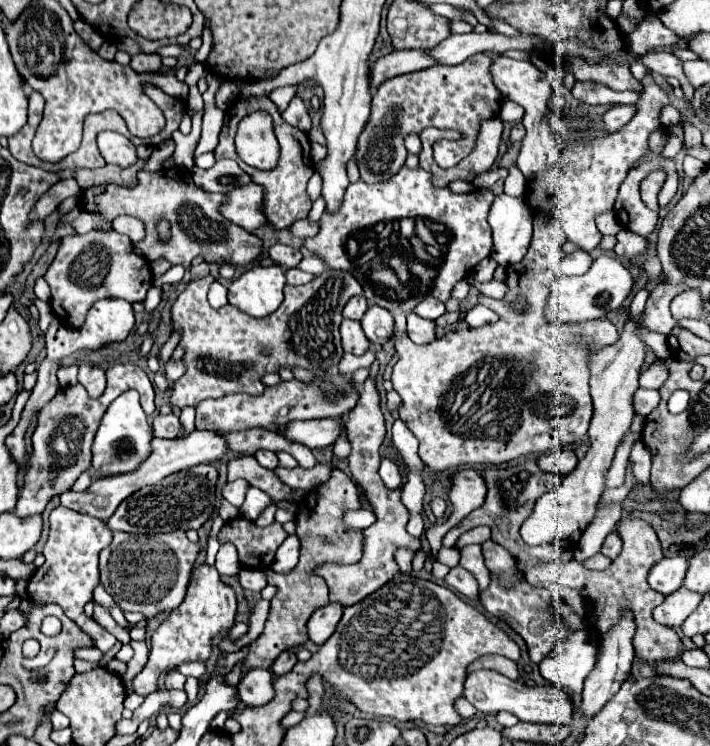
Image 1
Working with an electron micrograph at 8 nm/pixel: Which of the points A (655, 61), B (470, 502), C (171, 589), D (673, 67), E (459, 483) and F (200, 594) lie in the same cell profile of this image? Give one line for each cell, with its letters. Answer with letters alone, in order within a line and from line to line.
A D
B E
C
F

